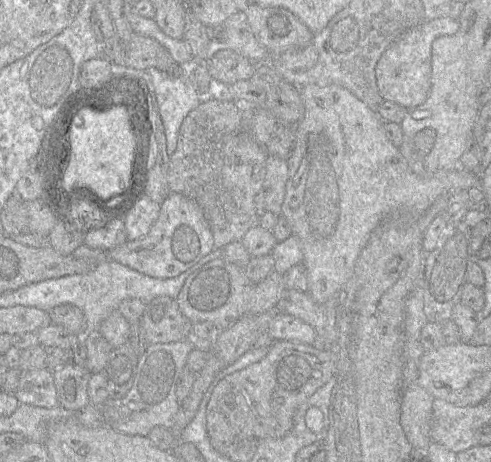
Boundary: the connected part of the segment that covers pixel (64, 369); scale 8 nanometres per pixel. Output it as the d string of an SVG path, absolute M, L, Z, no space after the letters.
M65 364L53 372L59 406L76 413L89 403L88 382L91 373L85 367Z

